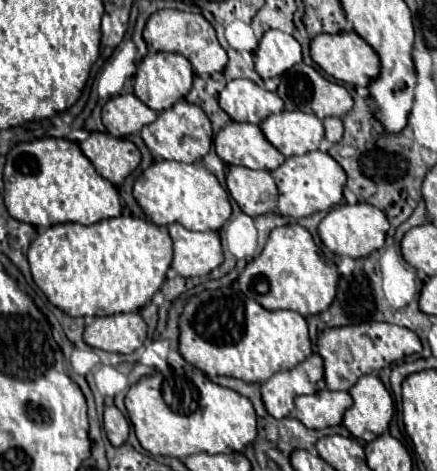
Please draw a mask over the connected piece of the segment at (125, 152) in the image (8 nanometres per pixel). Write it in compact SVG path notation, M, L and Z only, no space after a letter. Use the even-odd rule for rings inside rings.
M90 132L88 140L84 140L80 148L94 164L96 172L114 186L120 186L142 160L136 144L124 138L110 138L106 132Z

